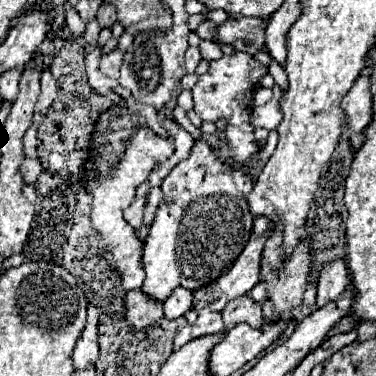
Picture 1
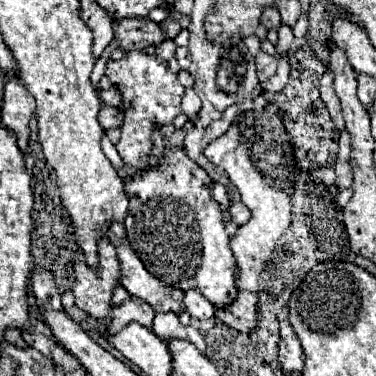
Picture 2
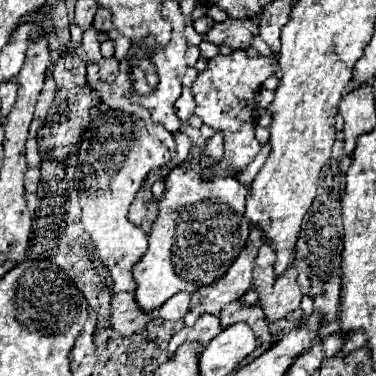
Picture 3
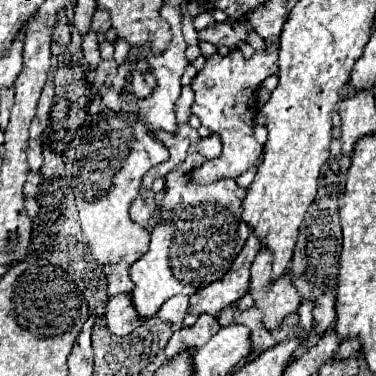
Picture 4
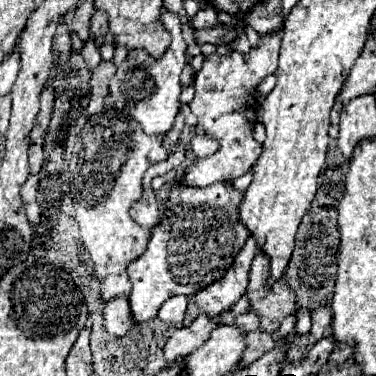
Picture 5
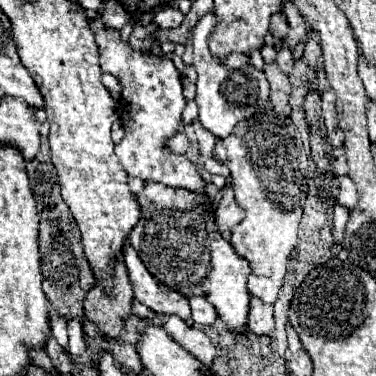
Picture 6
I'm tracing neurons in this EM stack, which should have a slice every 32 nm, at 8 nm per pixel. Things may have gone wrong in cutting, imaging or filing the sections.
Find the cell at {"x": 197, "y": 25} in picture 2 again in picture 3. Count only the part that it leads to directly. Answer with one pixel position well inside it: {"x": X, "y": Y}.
{"x": 153, "y": 76}

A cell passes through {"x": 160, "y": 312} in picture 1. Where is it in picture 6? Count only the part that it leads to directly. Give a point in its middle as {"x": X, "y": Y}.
{"x": 260, "y": 318}

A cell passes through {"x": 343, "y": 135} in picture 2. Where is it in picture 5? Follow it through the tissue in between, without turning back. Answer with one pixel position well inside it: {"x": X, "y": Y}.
{"x": 36, "y": 156}

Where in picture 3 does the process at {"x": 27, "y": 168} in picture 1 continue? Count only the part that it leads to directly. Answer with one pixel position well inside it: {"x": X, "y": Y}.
{"x": 32, "y": 178}

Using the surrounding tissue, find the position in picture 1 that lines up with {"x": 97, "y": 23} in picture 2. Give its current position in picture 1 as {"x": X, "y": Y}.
{"x": 278, "y": 23}

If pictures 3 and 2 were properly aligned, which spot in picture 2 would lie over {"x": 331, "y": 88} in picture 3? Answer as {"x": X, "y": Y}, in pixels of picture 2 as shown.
{"x": 44, "y": 88}

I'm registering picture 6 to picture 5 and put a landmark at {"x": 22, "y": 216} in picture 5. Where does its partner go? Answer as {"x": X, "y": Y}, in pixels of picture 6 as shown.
{"x": 353, "y": 216}

